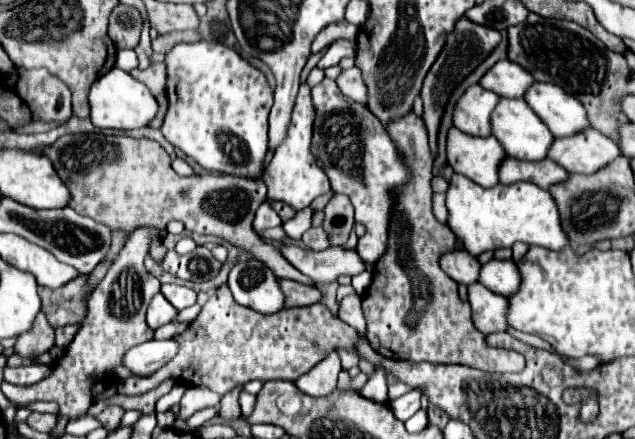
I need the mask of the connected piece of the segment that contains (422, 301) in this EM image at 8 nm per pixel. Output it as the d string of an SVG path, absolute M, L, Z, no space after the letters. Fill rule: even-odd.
M411 112L401 120L395 120L387 126L391 140L399 148L403 162L411 168L411 184L399 188L399 204L391 212L391 236L387 242L387 256L375 264L373 282L363 294L363 314L367 320L367 340L369 344L385 358L395 360L413 360L413 362L435 362L435 364L463 364L479 368L485 372L521 372L525 358L513 350L491 348L485 342L483 332L479 332L471 320L471 306L463 304L457 294L457 284L451 280L439 266L439 256L455 248L455 234L447 224L441 224L431 210L431 178L433 178L433 156L427 142L427 130L421 118Z

